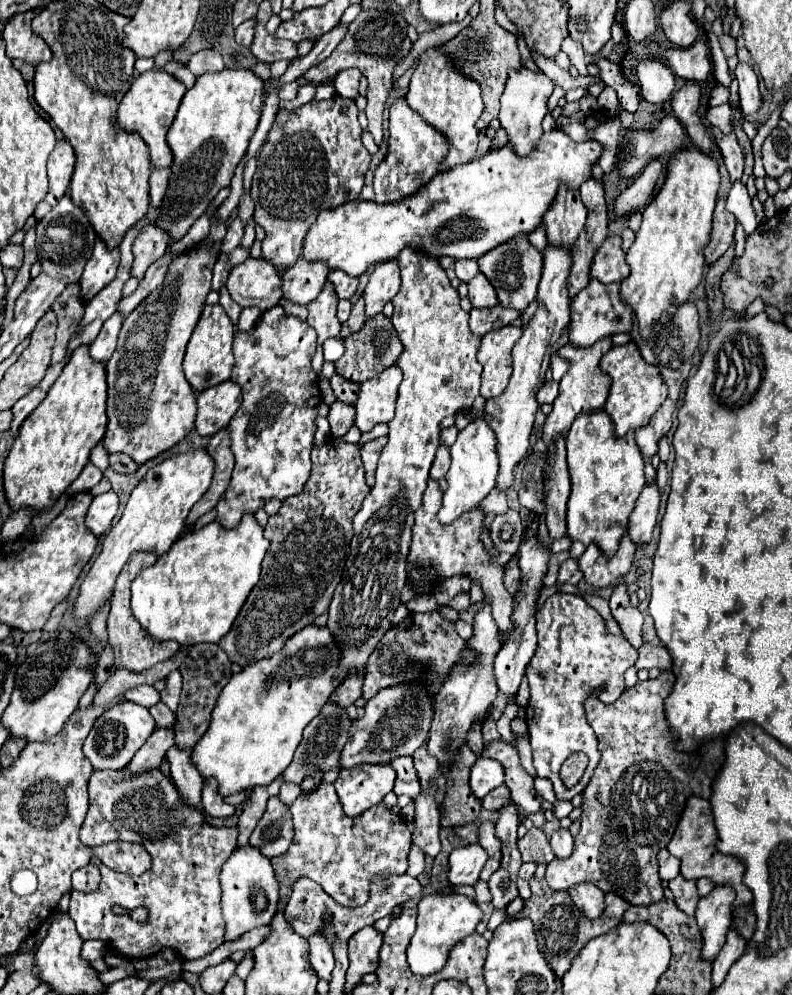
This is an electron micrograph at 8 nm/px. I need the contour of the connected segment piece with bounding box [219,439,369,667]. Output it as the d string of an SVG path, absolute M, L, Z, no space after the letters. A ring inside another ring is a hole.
M329 439L323 447L313 447L311 461L313 473L303 493L287 497L281 511L269 517L265 537L271 541L271 547L263 559L261 581L247 597L239 617L233 623L233 629L219 641L221 649L229 655L229 659L241 667L275 655L283 649L285 641L291 635L295 635L307 625L313 625L315 617L327 613L337 581L341 581L343 565L353 537L353 517L359 513L361 503L369 493L369 485L365 481L365 467L357 445L349 445L343 439Z

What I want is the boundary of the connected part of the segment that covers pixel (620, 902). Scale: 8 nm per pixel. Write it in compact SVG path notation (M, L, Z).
M531 879L529 885L531 885L531 897L525 901L525 907L517 913L517 917L529 917L535 923L539 947L545 953L551 969L555 971L555 975L559 979L571 967L573 959L579 955L579 951L585 947L585 943L589 943L593 937L609 933L609 929L617 927L617 923L621 923L625 909L629 909L629 903L623 897L607 893L605 913L601 915L601 919L591 921L579 913L579 909L573 905L567 891L553 891L545 881L535 881L535 879Z

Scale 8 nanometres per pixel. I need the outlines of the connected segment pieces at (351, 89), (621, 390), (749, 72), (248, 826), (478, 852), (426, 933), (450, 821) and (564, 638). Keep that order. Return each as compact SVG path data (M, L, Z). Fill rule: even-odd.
M345 69L345 71L337 73L337 77L335 77L337 95L347 97L347 99L357 99L359 97L359 77L361 77L361 73L357 69Z
M635 343L619 345L619 347L613 347L611 351L619 351L619 367L609 369L611 389L609 389L609 397L605 403L605 411L613 419L615 435L621 437L627 431L635 431L641 425L647 425L651 421L653 413L667 399L667 389L665 389L665 383L661 381L659 369L641 357Z
M739 63L735 69L735 77L739 81L739 97L741 97L741 111L745 117L755 115L763 103L763 97L757 87L757 75L747 63Z
M277 777L277 781L273 781L271 785L267 787L257 787L251 791L251 797L243 809L243 813L239 815L239 823L237 823L237 829L239 829L239 837L237 837L237 847L245 847L255 825L259 823L263 811L265 811L265 805L271 797L279 795L279 787L281 787L281 777Z
M473 843L459 847L449 857L449 881L451 885L475 885L479 881L481 867L485 867L487 853L481 845Z
M425 895L419 901L417 931L407 947L407 963L415 975L433 975L447 965L449 951L467 935L471 935L481 921L483 911L465 895Z
M465 745L457 755L453 767L447 771L447 795L445 795L445 817L441 817L443 827L457 827L473 823L481 811L481 799L473 797L469 787L469 773L477 761L475 753Z
M555 593L553 597L549 597L543 603L543 607L537 611L535 617L537 617L539 641L537 641L537 651L535 651L535 655L529 663L529 671L527 671L529 689L531 689L531 701L527 705L527 729L529 729L529 737L531 737L533 765L535 765L539 777L547 777L553 781L553 789L555 789L557 799L569 799L571 801L577 793L583 793L585 785L593 777L597 761L601 759L601 753L597 749L597 737L595 737L591 725L587 725L587 719L583 713L583 701L587 699L587 695L591 693L593 687L603 687L599 693L599 699L605 705L617 701L625 689L623 673L627 667L631 667L637 661L637 649L625 637L611 635L605 627L605 621L601 619L601 615L581 595ZM577 751L587 753L589 765L587 765L586 771L577 785L567 789L559 777L559 769L561 769L563 761Z

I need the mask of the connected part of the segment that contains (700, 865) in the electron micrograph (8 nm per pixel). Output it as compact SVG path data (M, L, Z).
M691 797L687 801L687 807L683 811L683 817L675 829L673 839L667 845L667 851L677 857L681 861L681 875L685 879L701 879L707 877L713 881L715 887L719 885L729 885L735 889L737 897L733 901L733 909L743 907L743 905L751 905L753 903L753 895L751 891L743 885L741 877L743 877L743 863L735 857L723 855L717 851L715 847L717 841L717 829L715 829L715 821L713 821L713 811L711 811L711 803L701 799L701 797Z

